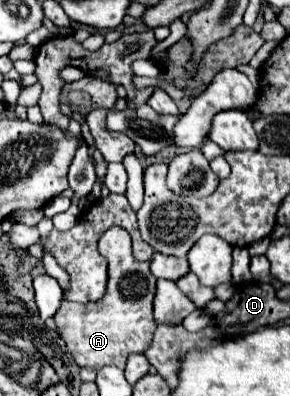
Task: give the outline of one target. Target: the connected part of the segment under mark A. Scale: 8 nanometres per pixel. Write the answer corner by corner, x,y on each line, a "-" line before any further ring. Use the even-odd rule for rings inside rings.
111,227
99,239
99,253
109,261
109,283
107,293
101,301
73,303
63,301
55,315
55,323
63,335
67,351
73,355
79,367
101,369
105,365
115,365
125,369
125,361
131,353
145,353
151,345
157,323
153,319
153,297
155,283
149,269
149,261
137,261
131,251
131,237
125,229

